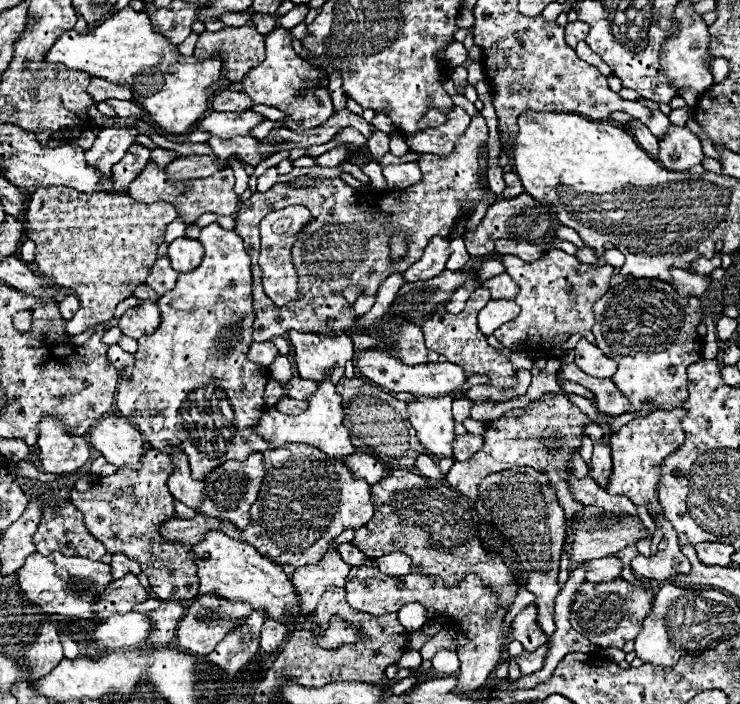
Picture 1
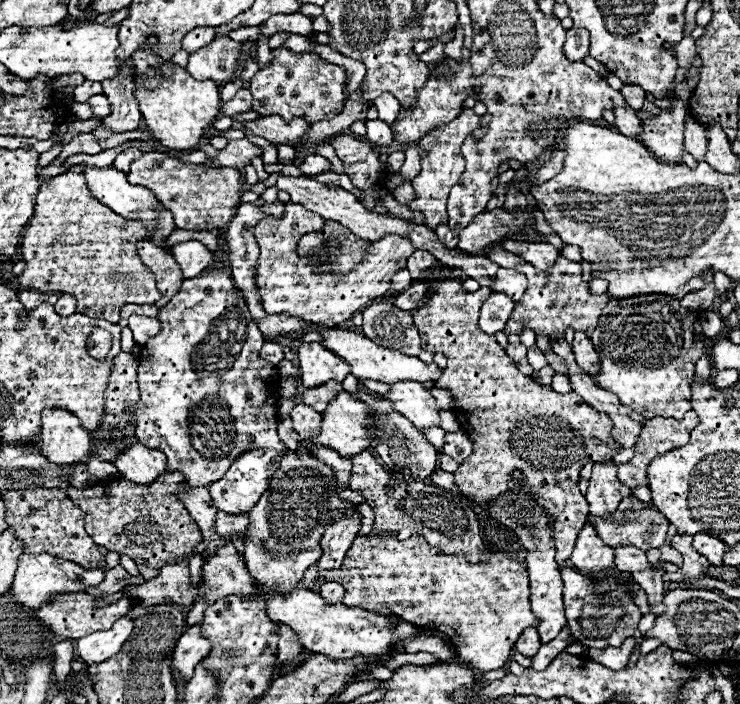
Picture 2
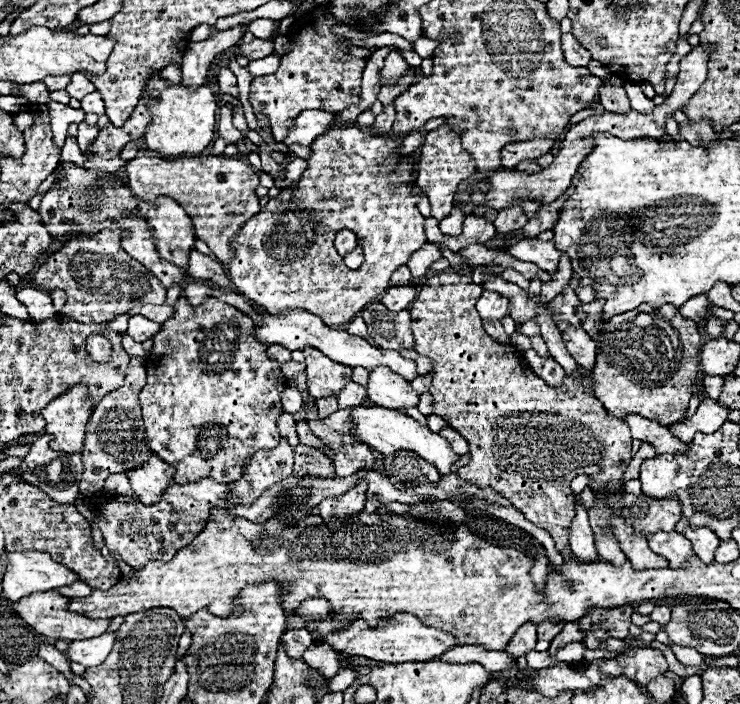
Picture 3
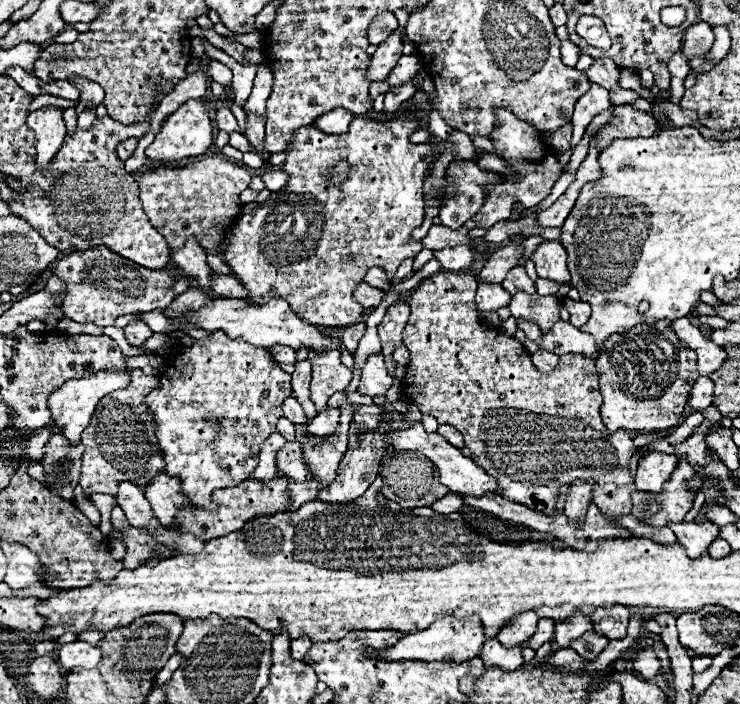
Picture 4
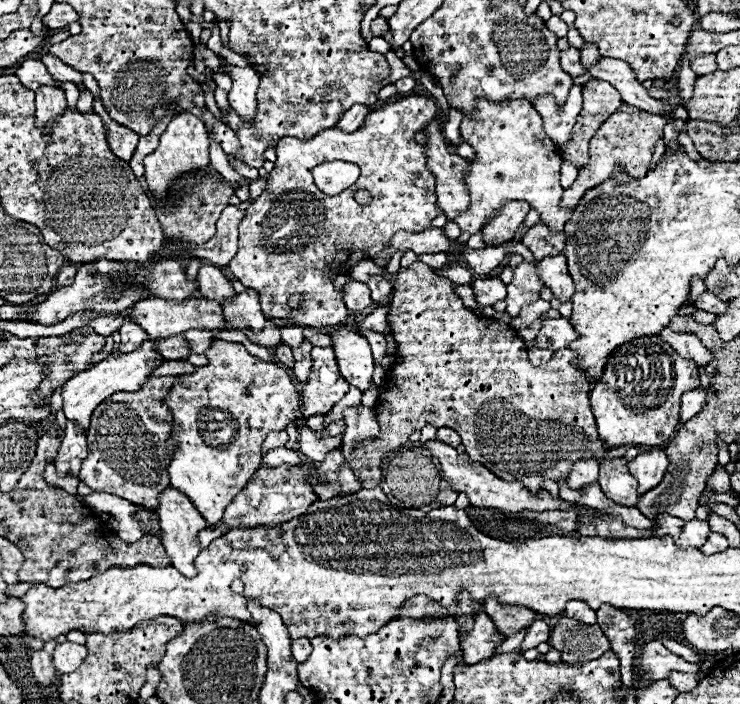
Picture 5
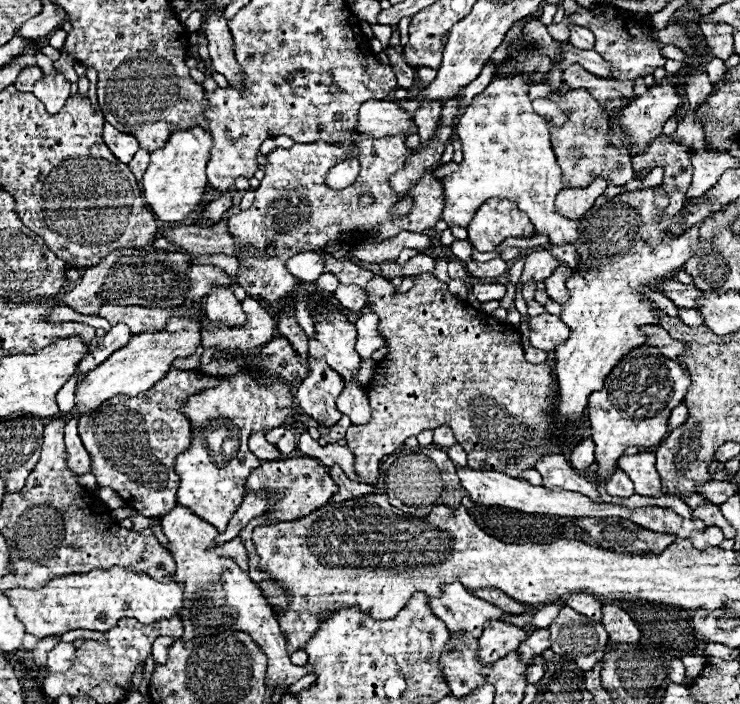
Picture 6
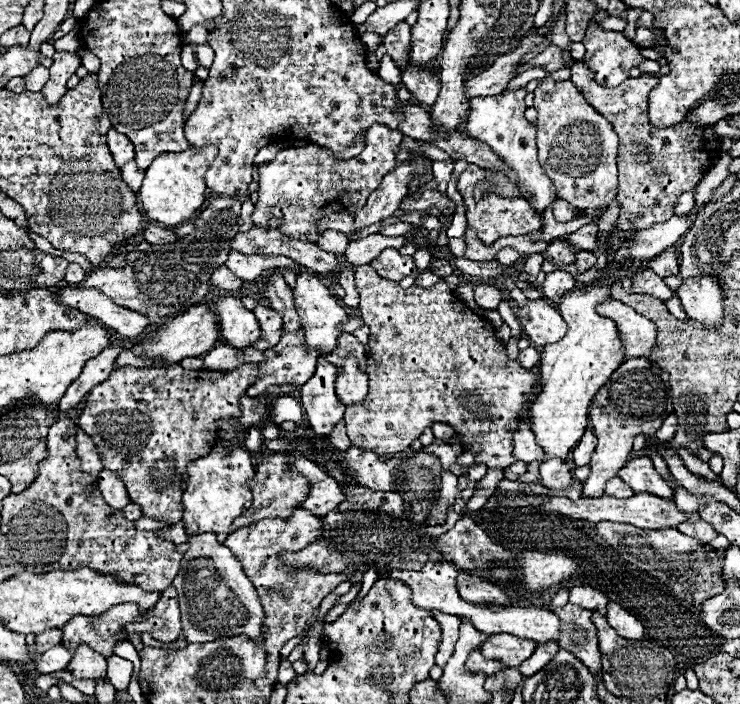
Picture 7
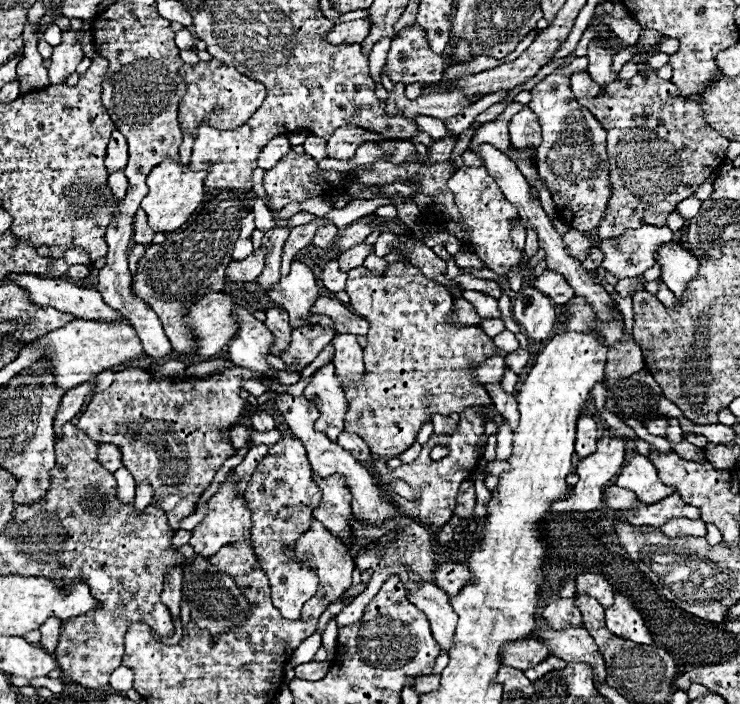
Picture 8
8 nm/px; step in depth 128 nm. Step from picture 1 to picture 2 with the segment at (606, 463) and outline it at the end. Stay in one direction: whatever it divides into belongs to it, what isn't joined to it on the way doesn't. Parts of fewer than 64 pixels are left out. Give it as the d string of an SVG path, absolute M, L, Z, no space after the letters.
M594 464L586 500L590 504L590 514L598 518L610 518L616 512L616 506L632 490L618 482L616 464Z

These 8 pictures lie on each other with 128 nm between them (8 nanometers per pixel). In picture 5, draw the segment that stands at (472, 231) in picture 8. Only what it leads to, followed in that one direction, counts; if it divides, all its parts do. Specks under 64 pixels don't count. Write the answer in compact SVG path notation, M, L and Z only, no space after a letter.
M506 200L504 206L482 226L482 238L486 246L500 246L514 238L514 232L524 222L530 206L520 200Z

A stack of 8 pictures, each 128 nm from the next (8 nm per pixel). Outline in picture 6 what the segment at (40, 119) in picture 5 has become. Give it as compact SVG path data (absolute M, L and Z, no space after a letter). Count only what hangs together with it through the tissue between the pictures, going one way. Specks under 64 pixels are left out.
M54 70L52 74L42 76L42 80L36 82L32 92L40 102L44 102L50 114L56 114L60 112L60 108L66 104L70 96L70 82L64 78L62 72Z

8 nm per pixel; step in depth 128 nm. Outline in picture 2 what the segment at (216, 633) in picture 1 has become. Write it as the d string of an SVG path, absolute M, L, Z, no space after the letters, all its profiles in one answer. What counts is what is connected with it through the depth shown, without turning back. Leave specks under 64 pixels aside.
M198 624L188 628L182 634L182 638L178 640L176 650L174 650L174 664L172 666L184 682L188 682L192 678L196 664L204 656L208 656L208 650L210 650L210 640L200 636L200 626Z

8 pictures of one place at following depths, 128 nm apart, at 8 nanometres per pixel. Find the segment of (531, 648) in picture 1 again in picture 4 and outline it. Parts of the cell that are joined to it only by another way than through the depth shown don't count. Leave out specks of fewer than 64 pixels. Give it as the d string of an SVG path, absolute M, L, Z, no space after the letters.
M520 612L496 634L496 640L508 648L524 644L528 636L534 634L536 622L538 622L538 616L534 612Z

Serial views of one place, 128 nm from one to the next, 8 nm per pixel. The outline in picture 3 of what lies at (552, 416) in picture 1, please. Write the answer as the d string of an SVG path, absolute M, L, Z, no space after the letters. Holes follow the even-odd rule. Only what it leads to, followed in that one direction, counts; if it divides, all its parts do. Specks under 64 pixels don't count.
M442 272L424 280L416 300L408 308L412 316L414 350L420 356L428 356L434 362L430 384L430 394L434 396L434 414L442 416L446 424L450 424L450 428L454 428L462 438L468 440L470 446L470 462L458 472L458 476L468 482L474 482L476 486L490 486L498 494L506 496L512 502L512 506L516 506L530 522L544 528L554 538L558 550L564 550L568 546L568 524L572 522L574 512L570 480L578 474L588 474L594 478L594 482L588 484L592 490L612 488L614 492L608 500L612 508L610 524L630 564L634 568L662 568L666 560L662 556L656 556L648 548L646 538L634 532L634 528L620 514L620 508L624 506L622 474L632 458L632 436L628 424L618 418L608 418L602 402L594 396L592 372L588 368L578 366L578 372L590 378L588 388L584 388L582 382L572 376L566 376L560 386L548 386L528 368L522 352L518 352L516 356L514 346L506 346L492 340L484 332L482 320L476 312L478 294L480 286L472 284L470 276ZM544 414L560 414L566 418L544 418Z

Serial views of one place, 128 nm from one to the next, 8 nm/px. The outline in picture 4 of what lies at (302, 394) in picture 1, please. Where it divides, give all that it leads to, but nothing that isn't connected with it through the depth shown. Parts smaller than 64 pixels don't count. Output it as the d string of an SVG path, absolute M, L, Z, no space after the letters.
M328 408L328 410L322 410L318 412L318 416L308 424L308 430L316 436L330 436L336 432L338 428L338 418L340 418L340 412L338 408Z

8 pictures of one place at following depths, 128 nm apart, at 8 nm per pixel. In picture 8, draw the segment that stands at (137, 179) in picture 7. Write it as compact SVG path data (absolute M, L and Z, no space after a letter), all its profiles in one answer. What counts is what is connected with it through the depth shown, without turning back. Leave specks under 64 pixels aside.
M122 170L108 176L108 188L110 188L110 192L114 194L114 200L122 200L122 198L124 198L126 188L128 188L128 180L126 180L126 176L122 174Z

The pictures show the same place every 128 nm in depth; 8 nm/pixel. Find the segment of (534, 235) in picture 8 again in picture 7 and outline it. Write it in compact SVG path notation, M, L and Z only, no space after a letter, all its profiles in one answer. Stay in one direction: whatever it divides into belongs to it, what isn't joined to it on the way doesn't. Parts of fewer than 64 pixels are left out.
M530 254L526 264L524 264L524 270L530 274L530 282L536 280L536 274L540 272L540 266L542 266L542 256L540 254Z

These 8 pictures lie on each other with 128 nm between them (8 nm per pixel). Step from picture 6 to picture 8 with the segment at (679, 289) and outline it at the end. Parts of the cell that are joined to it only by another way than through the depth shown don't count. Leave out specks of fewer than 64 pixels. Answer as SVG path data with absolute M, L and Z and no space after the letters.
M622 278L622 280L618 280L618 284L614 286L614 292L616 292L620 298L626 298L626 296L630 296L636 288L638 288L638 290L644 290L644 284L640 284L638 280L640 280L640 278Z

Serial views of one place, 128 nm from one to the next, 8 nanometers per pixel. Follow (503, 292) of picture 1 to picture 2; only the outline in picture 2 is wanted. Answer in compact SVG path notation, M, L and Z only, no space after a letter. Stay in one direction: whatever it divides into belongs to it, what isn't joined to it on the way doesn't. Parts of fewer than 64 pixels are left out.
M500 268L492 282L494 292L504 292L516 302L524 296L526 288L528 288L528 284L526 284L524 274L518 274L516 270L508 270L508 268Z

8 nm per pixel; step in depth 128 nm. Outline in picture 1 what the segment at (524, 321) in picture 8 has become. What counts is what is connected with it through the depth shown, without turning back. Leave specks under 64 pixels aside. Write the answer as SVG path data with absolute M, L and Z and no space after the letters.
M580 340L576 350L576 366L586 372L588 376L596 376L596 378L612 378L616 372L616 362L608 360L600 348L596 344L590 344L588 340Z

